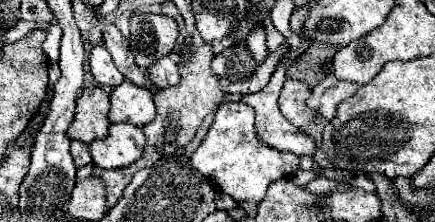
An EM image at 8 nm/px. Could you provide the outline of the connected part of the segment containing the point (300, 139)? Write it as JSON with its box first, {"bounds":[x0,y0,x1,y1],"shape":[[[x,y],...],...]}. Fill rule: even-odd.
{"bounds":[242,37,316,157],"shape":[[[302,37],[302,47],[296,49],[296,51],[290,51],[288,57],[286,57],[282,63],[278,63],[276,71],[272,73],[270,83],[268,83],[262,91],[252,93],[252,95],[246,95],[246,97],[242,99],[244,103],[248,103],[250,107],[254,107],[254,111],[256,111],[256,131],[260,133],[260,139],[264,139],[264,143],[268,143],[270,147],[276,147],[276,149],[280,149],[280,151],[290,151],[290,153],[294,153],[294,155],[298,155],[298,157],[302,157],[302,155],[312,157],[312,155],[314,155],[314,149],[316,149],[316,141],[314,141],[310,135],[302,133],[298,127],[294,127],[294,125],[280,113],[280,109],[278,109],[278,95],[280,95],[282,83],[284,83],[284,79],[286,79],[286,69],[290,67],[290,63],[292,63],[300,53],[304,53],[304,49],[306,49],[308,45],[310,45],[310,41],[308,41],[306,37]]]}

